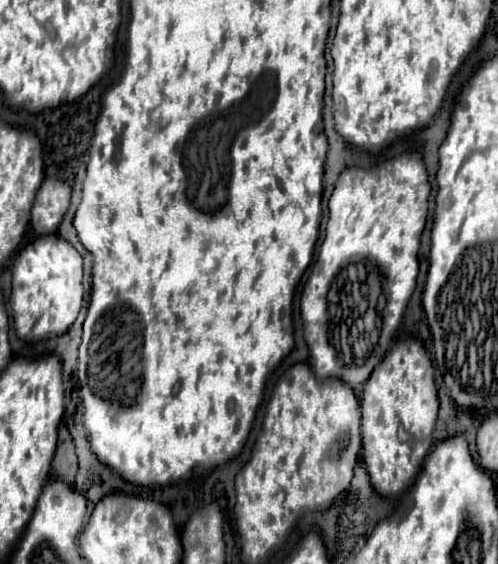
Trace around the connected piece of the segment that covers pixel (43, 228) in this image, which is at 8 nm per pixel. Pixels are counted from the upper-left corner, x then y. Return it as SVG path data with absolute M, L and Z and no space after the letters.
M44 181L32 205L32 229L36 235L54 233L70 205L70 185L66 181Z

